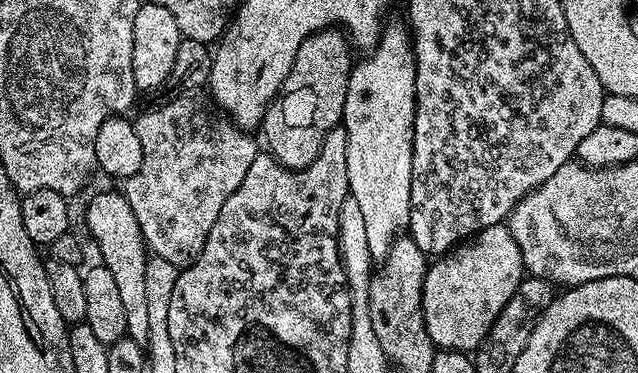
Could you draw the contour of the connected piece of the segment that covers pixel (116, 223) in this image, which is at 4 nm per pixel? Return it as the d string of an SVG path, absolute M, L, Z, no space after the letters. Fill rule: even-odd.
M99 193L87 205L87 229L99 244L101 263L113 271L113 279L125 307L127 336L140 343L149 339L148 302L145 288L145 271L148 258L145 256L143 232L129 207L126 196L119 193Z

